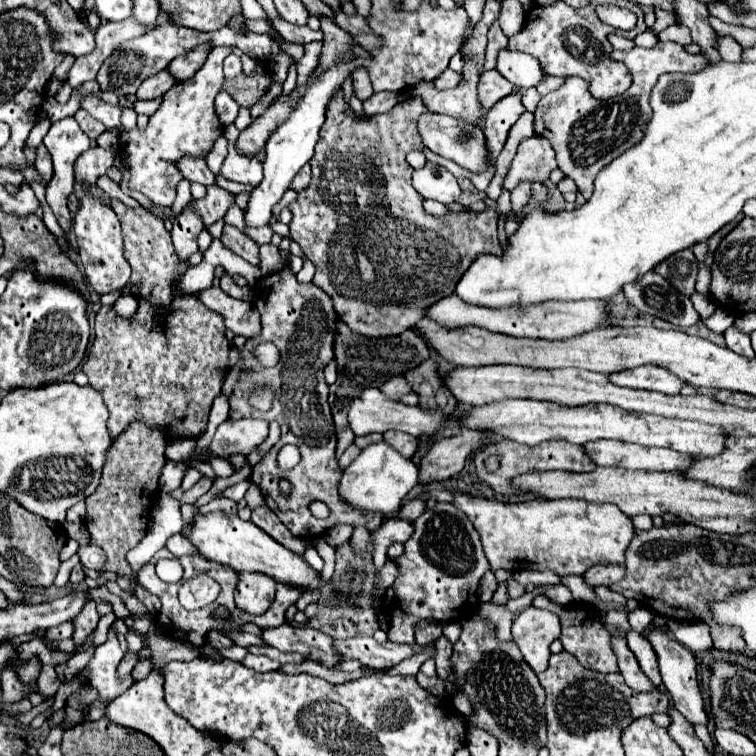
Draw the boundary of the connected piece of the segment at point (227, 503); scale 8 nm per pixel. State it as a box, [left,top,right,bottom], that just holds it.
[199,497,238,515]

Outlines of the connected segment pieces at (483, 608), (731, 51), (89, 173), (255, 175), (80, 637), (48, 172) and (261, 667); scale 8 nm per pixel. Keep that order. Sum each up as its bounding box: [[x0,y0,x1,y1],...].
[[477,601,515,641],[717,35,741,63],[75,147,113,183],[219,124,263,185],[73,601,99,647],[35,145,53,181],[241,655,279,673]]

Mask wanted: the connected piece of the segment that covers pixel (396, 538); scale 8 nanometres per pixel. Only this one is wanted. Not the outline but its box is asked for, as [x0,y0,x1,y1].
[373,519,413,573]

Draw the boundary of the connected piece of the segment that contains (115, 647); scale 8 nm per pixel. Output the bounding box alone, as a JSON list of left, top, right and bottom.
[81,629,133,713]

